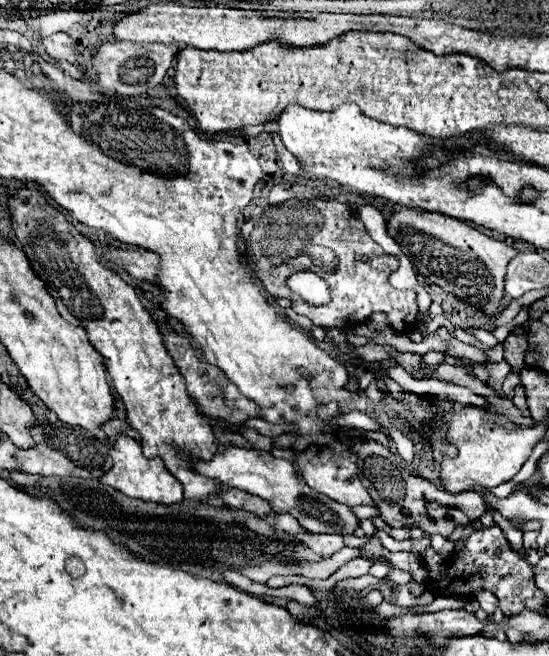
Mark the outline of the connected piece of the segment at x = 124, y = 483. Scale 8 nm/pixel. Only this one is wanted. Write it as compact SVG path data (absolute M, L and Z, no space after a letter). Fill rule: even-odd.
M119 434L109 454L111 454L113 466L109 472L105 472L101 476L103 484L113 486L115 490L123 492L125 496L159 502L159 504L173 504L173 502L183 500L183 488L181 488L179 480L175 480L175 476L165 468L161 458L145 458L141 452L141 442L129 438L127 434Z

